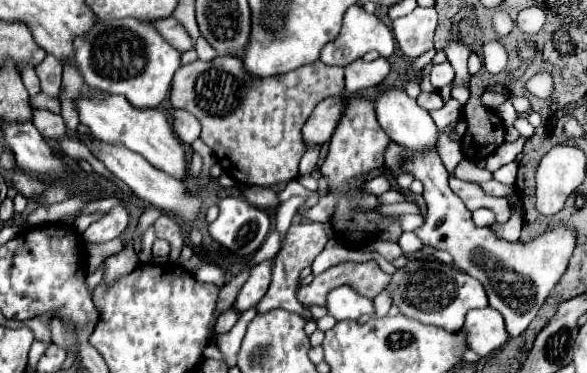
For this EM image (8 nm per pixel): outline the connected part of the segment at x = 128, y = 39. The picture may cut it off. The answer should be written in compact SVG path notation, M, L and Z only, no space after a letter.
M131 17L99 21L87 37L77 37L73 47L77 69L89 87L123 95L137 109L157 107L169 93L173 73L181 67L181 51L171 47L149 21Z

